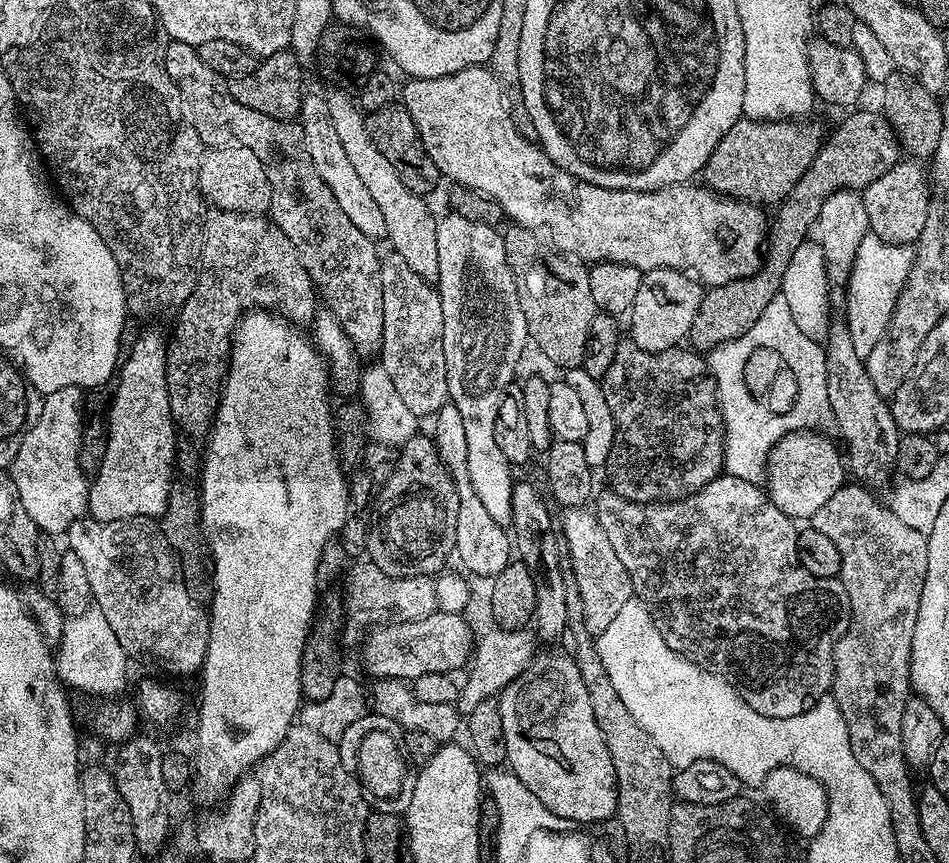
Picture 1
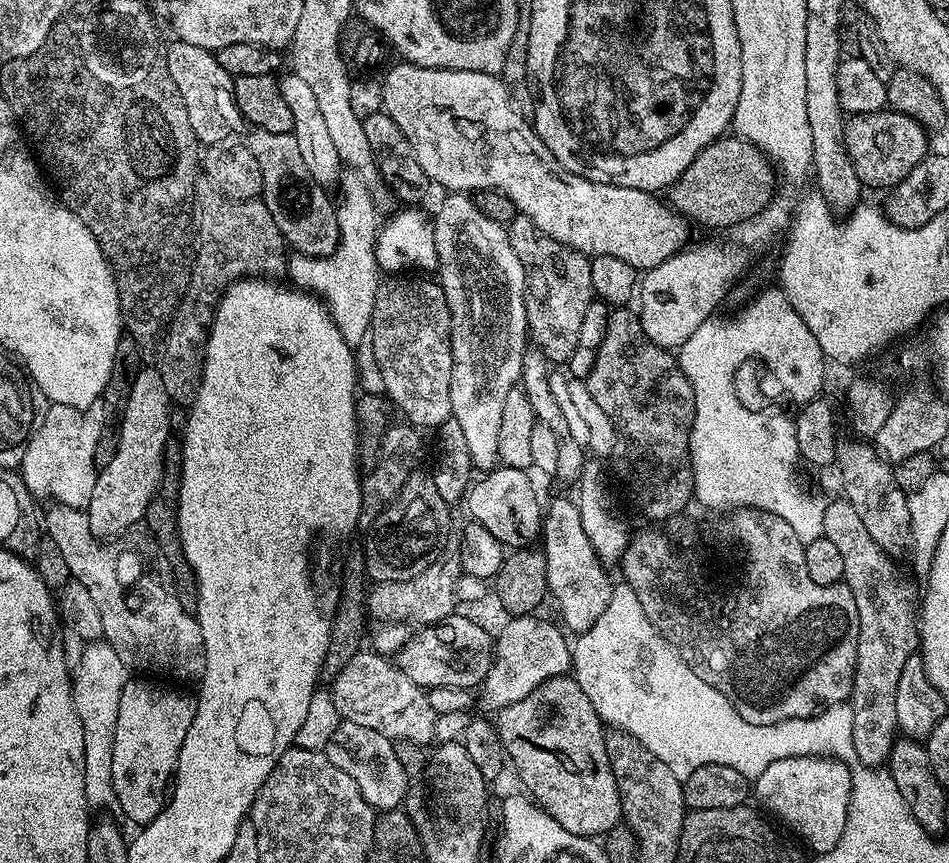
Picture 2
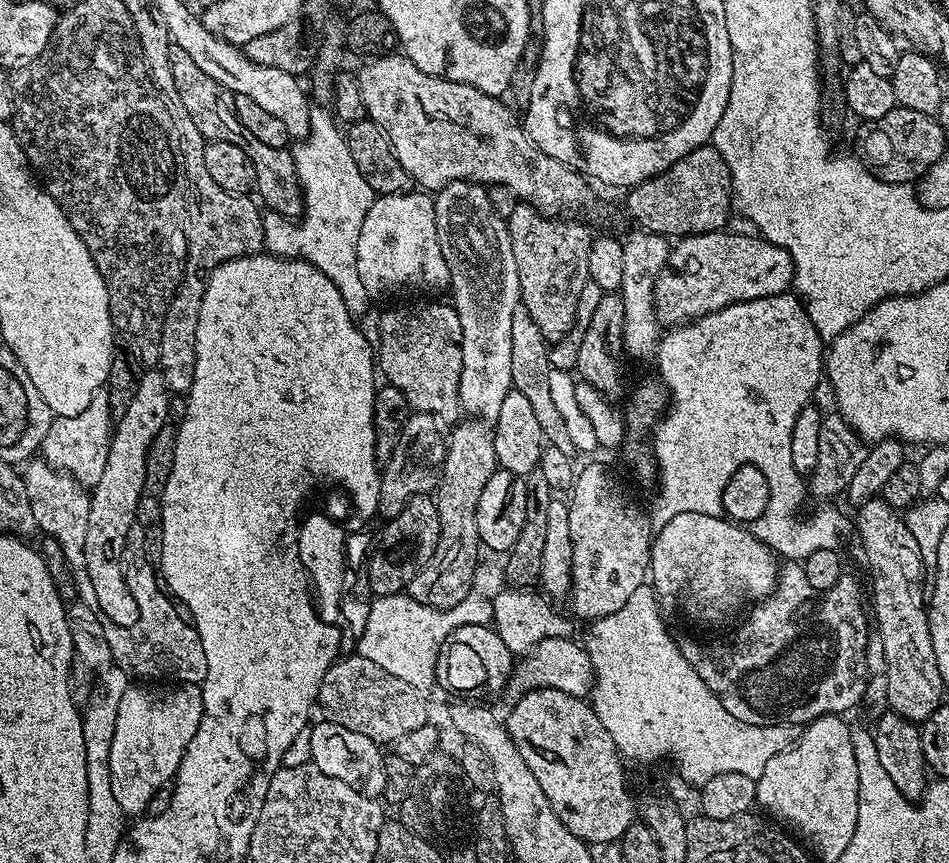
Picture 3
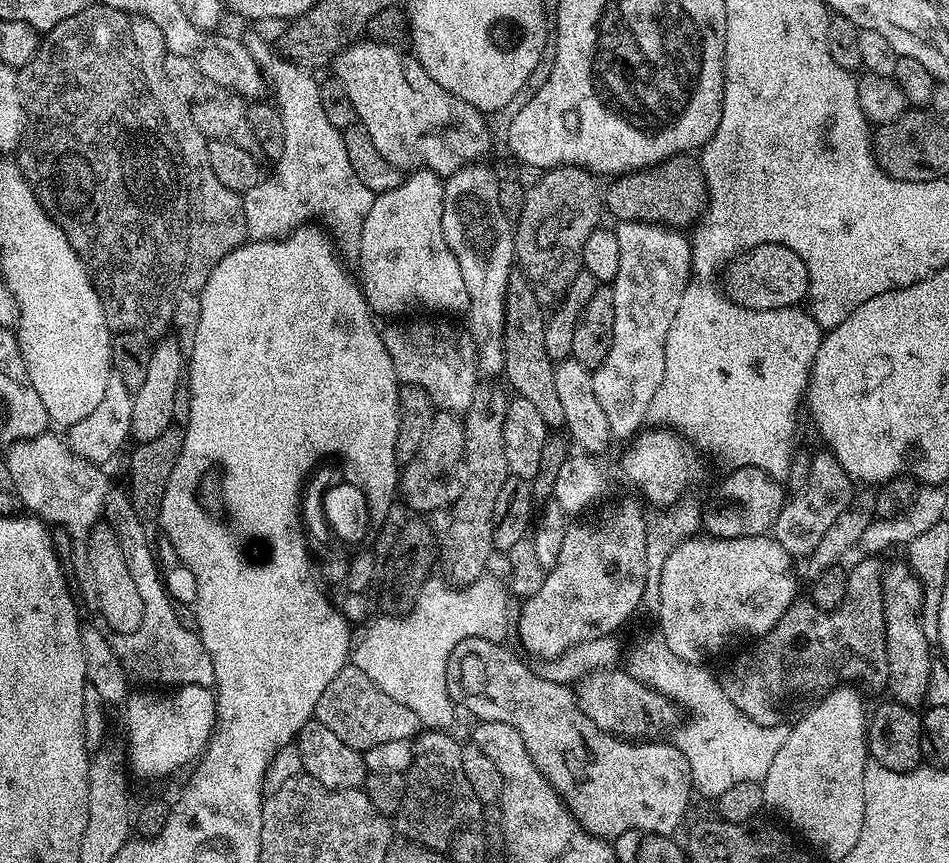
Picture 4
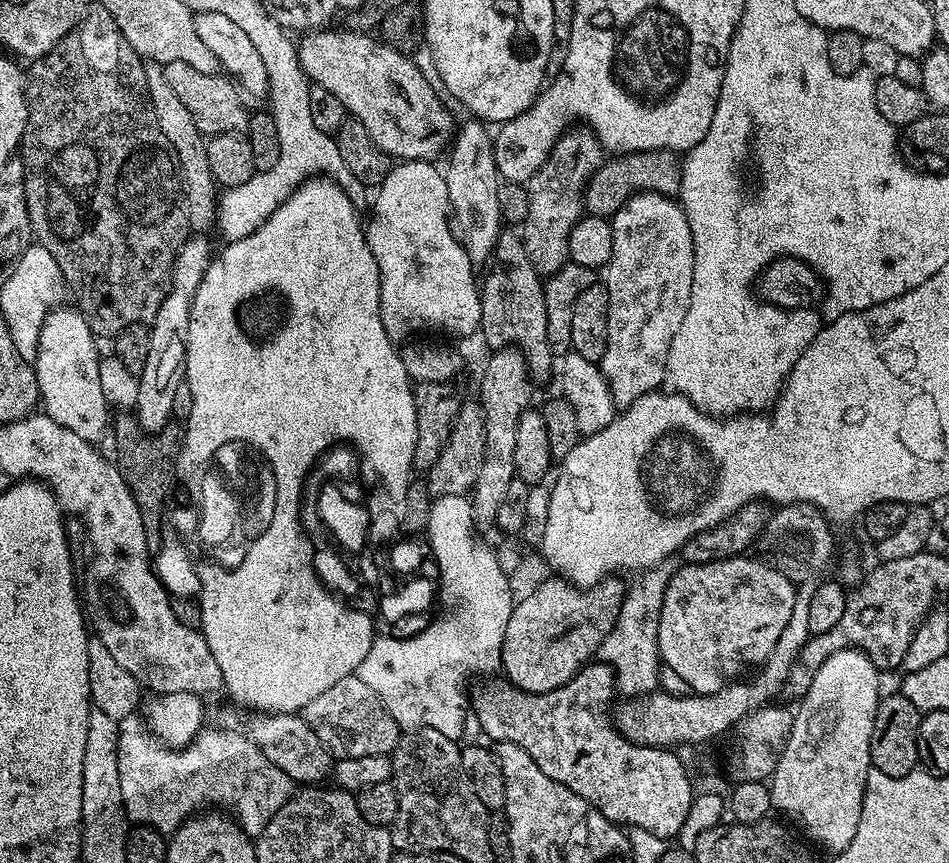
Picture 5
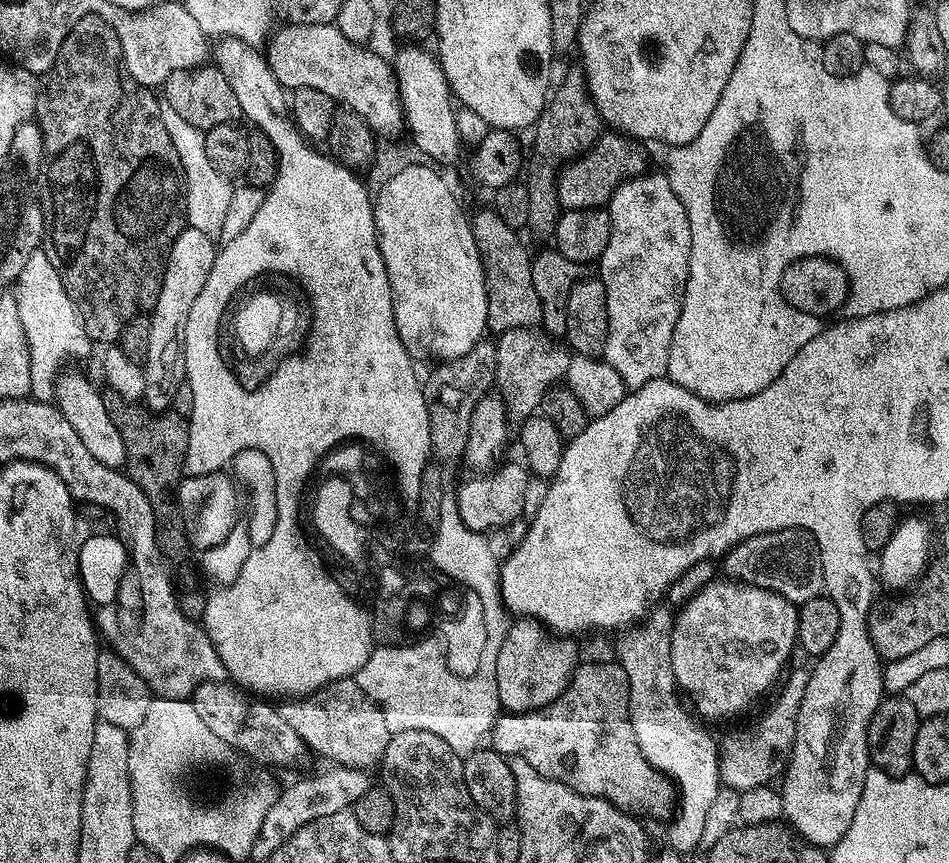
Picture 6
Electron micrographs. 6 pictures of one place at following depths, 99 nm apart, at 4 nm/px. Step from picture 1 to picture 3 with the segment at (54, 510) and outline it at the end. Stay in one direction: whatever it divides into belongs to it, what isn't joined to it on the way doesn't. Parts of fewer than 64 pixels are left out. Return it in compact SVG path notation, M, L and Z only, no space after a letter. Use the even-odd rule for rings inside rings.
M107 391L97 392L96 397L77 416L58 416L53 419L42 445L42 459L58 472L72 476L85 488L95 488L102 470L106 470L106 458L110 454L114 431L114 413L108 405Z

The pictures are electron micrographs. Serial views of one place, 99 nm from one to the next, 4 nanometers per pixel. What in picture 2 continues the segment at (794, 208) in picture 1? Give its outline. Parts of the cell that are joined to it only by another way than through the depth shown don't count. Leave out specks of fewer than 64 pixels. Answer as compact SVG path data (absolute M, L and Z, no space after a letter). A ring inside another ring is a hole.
M885 110L882 112L867 112L861 116L849 115L844 125L844 144L848 147L848 153L852 163L856 165L856 173L861 185L872 188L891 189L918 162L929 155L929 133L917 120L910 118L901 112Z

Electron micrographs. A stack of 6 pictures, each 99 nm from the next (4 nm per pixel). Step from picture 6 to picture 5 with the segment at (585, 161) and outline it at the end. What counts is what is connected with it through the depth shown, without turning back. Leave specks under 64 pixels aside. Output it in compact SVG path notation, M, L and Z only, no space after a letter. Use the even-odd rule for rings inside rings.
M650 150L649 152L626 152L605 159L604 165L588 180L584 189L584 206L587 215L610 218L640 192L653 192L675 197L680 190L681 157L674 152Z

